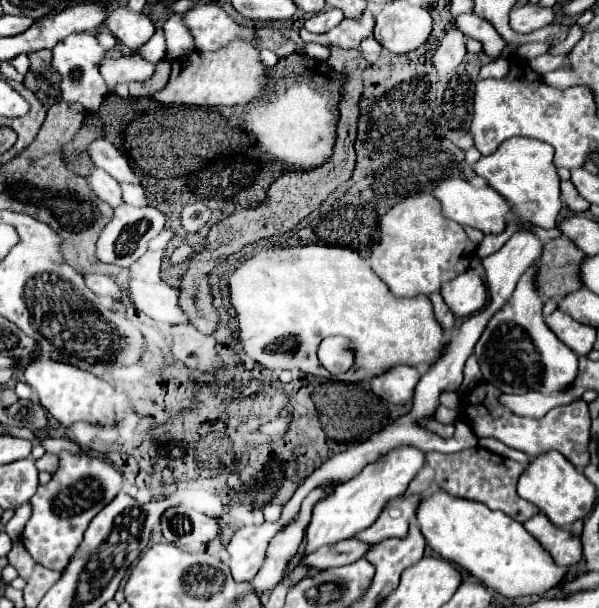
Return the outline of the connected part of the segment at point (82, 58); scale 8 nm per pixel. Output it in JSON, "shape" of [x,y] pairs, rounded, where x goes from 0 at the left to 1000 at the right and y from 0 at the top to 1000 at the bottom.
{"shape":[[[124,54],[124,58],[110,61],[107,67],[100,67],[87,81],[87,87],[90,87],[87,110],[104,127],[104,133],[100,133],[104,163],[114,166],[114,169],[134,169],[134,173],[140,173],[144,183],[160,186],[170,163],[180,153],[177,137],[174,137],[174,130],[167,123],[167,104],[177,94],[177,81],[164,71],[160,58],[154,58],[154,54]]]}

